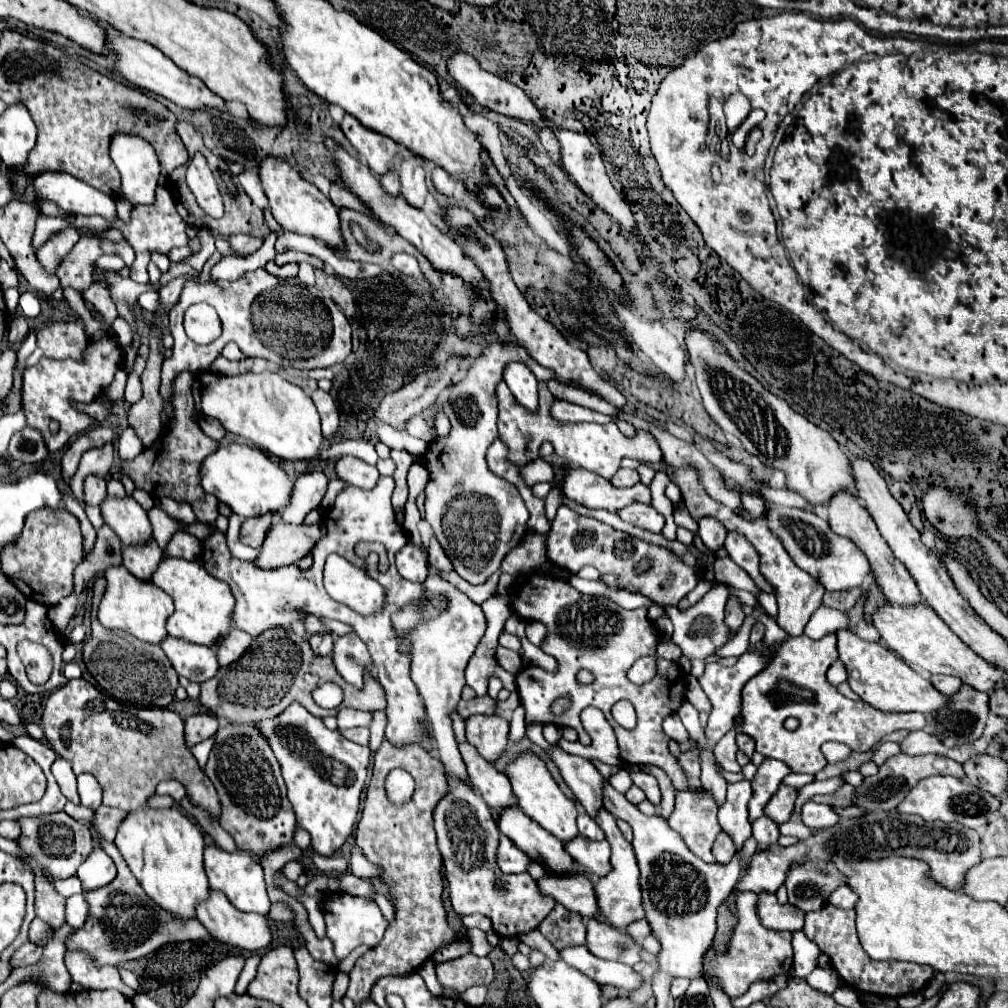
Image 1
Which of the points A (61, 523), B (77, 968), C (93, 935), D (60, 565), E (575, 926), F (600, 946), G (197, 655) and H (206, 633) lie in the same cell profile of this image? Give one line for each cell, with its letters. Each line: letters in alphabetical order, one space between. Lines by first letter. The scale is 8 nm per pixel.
A D
B
C
E
F
G
H

